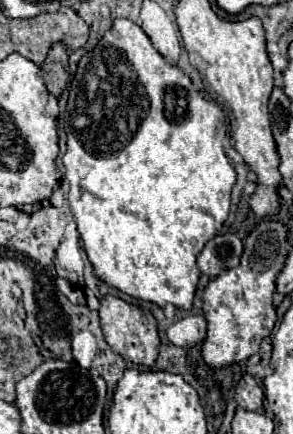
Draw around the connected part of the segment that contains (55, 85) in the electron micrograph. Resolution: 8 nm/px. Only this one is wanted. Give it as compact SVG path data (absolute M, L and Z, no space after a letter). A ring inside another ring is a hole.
M54 44L48 52L48 58L42 64L42 76L48 92L58 98L68 84L68 50L62 44Z

